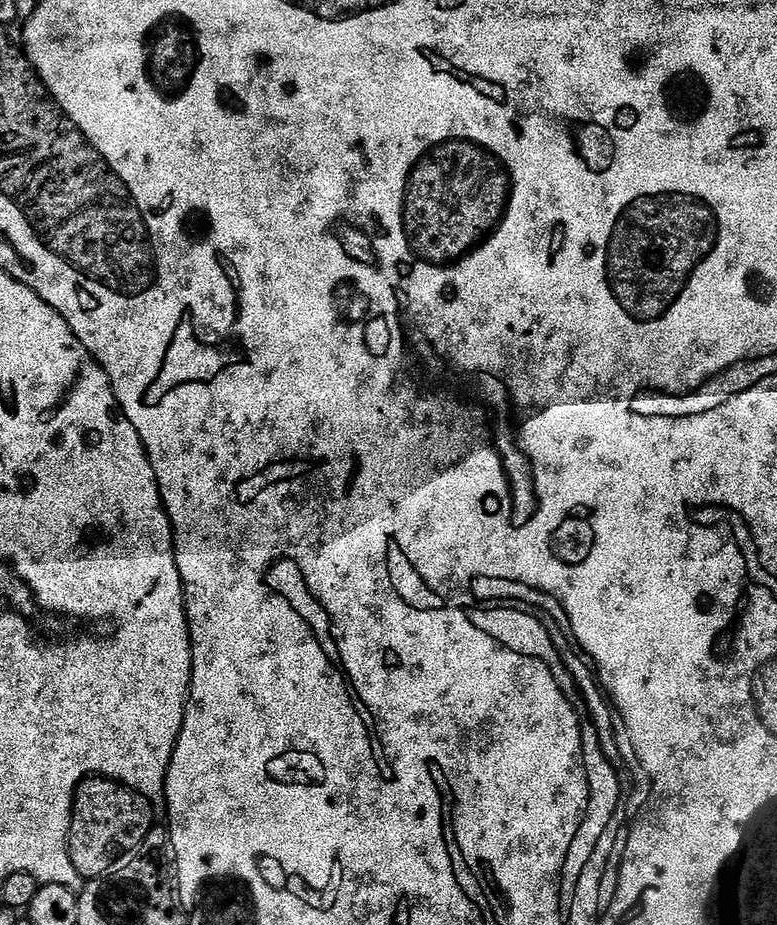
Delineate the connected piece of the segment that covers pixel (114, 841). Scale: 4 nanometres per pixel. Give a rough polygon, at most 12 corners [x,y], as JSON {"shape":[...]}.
{"shape":[[81,780],[70,860],[85,881],[139,851],[149,800],[120,781]]}

